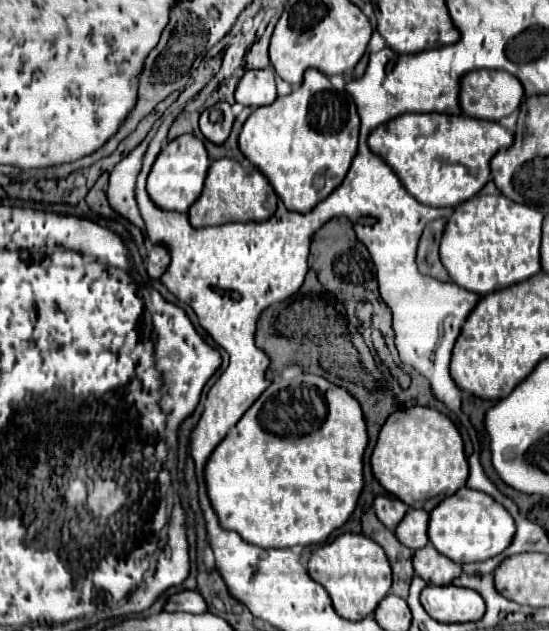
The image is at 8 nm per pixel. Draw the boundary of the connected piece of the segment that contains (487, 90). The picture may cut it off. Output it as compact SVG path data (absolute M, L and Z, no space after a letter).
M474 70L462 78L462 92L460 92L460 108L466 116L484 118L484 120L502 120L510 116L524 100L524 88L520 80L504 70Z

